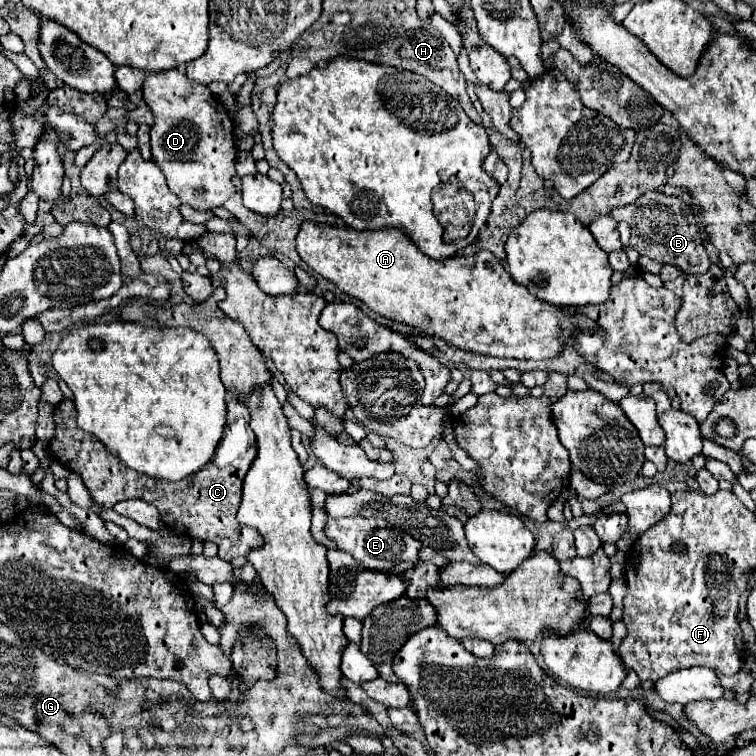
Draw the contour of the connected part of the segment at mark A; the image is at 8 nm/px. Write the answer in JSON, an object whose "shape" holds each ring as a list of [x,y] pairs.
{"shape":[[[303,222],[297,236],[297,252],[315,272],[337,284],[345,294],[365,302],[373,312],[415,326],[419,332],[429,336],[439,336],[467,352],[517,360],[551,360],[561,354],[565,342],[573,338],[579,328],[597,328],[593,320],[581,318],[581,314],[567,312],[559,306],[549,306],[547,302],[533,298],[529,290],[513,282],[509,272],[489,250],[479,250],[471,256],[433,260],[427,258],[417,244],[397,228],[359,232],[353,228]]]}

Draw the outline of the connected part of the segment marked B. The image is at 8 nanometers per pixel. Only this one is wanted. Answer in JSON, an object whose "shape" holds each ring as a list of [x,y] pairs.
{"shape":[[[649,192],[637,198],[637,202],[615,208],[611,216],[617,222],[627,222],[631,228],[629,246],[641,256],[657,260],[659,264],[675,264],[687,274],[703,274],[709,270],[709,254],[703,246],[697,218],[689,204],[681,202],[677,196],[665,196],[663,192]]]}

